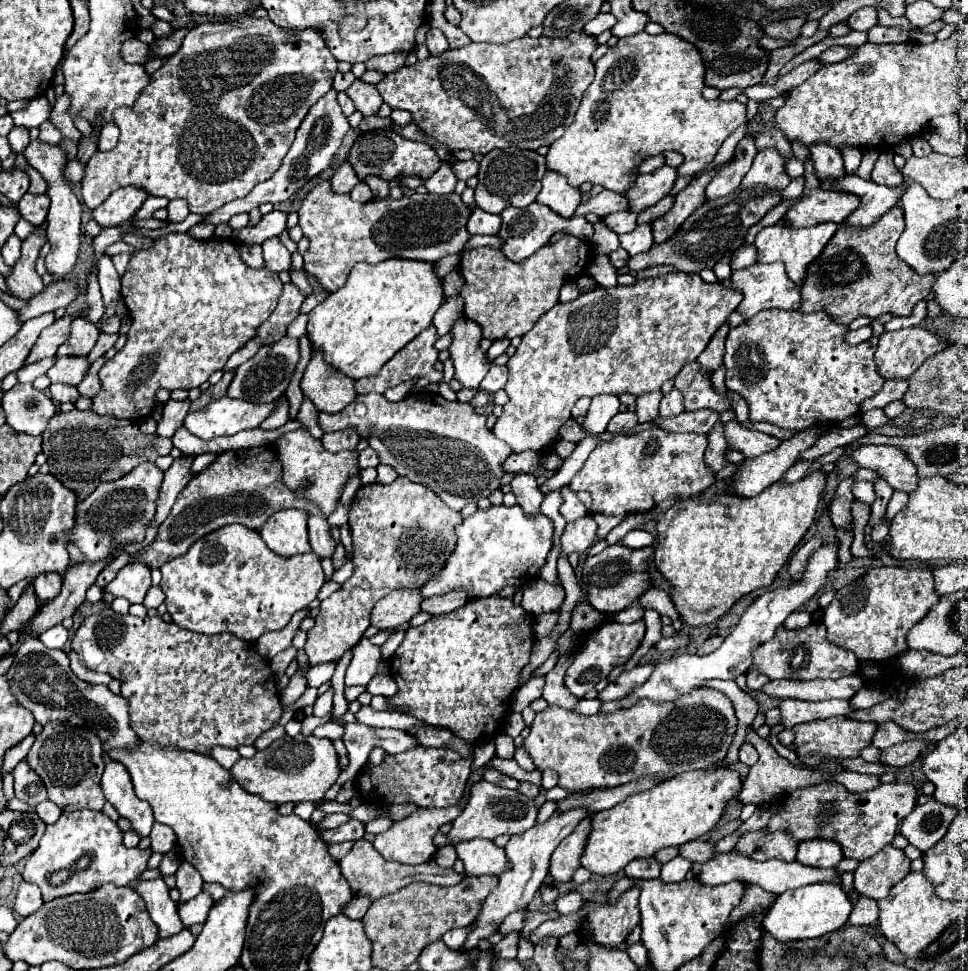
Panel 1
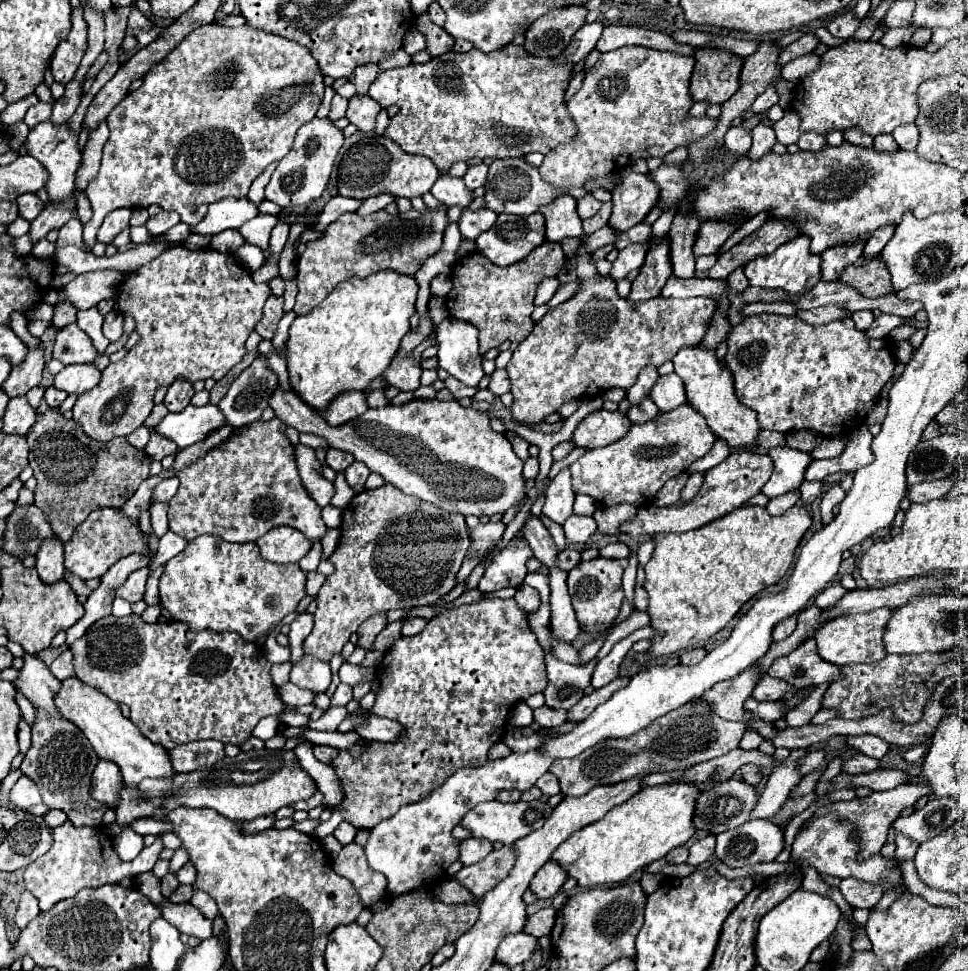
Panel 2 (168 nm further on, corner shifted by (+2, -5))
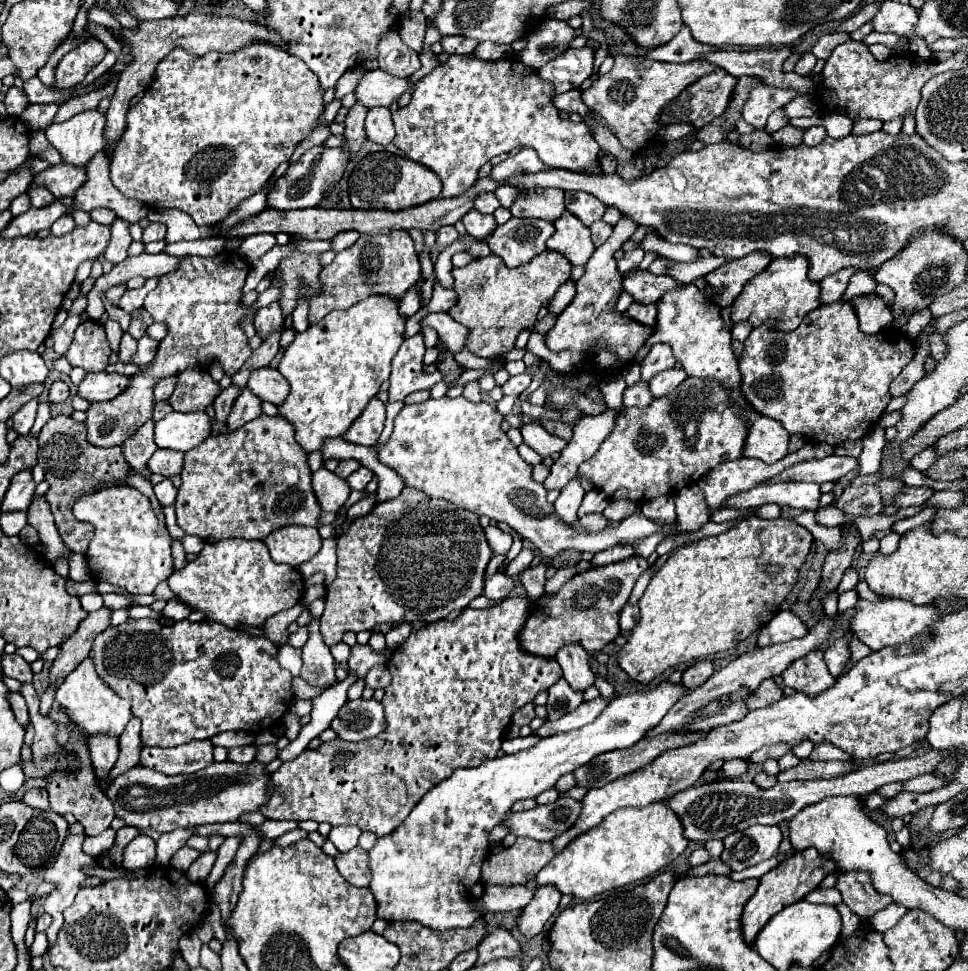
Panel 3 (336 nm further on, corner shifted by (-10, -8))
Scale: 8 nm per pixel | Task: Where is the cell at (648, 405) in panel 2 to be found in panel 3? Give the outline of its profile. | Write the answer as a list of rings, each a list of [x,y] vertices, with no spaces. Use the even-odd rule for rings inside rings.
[[[637,381],[635,385],[631,385],[623,391],[625,407],[647,407],[651,403],[651,399],[653,399],[653,395],[649,391],[649,385],[643,381]]]

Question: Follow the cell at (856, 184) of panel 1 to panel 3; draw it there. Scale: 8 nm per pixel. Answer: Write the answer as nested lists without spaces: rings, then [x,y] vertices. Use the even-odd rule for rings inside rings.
[[[843,269],[843,271],[837,271],[835,275],[823,279],[821,285],[821,293],[819,293],[819,301],[821,303],[835,303],[843,297],[845,289],[847,289],[847,283],[851,279],[851,275],[857,273],[857,269]]]

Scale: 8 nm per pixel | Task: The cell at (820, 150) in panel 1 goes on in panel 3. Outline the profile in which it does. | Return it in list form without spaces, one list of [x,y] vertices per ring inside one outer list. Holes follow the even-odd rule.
[[[811,127],[811,129],[805,129],[805,135],[803,135],[803,143],[805,145],[819,145],[823,139],[825,139],[827,131],[825,127]]]

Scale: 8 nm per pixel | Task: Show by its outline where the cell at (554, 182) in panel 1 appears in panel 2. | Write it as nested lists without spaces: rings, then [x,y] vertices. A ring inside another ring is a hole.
[[[561,194],[553,200],[553,204],[539,208],[539,212],[547,220],[545,236],[549,242],[559,242],[567,236],[577,236],[577,238],[583,236],[581,218],[575,212],[575,204],[577,204],[577,200],[573,196]]]

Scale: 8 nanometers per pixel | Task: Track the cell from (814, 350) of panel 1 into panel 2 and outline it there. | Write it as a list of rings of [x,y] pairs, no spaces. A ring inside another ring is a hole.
[[[759,314],[759,316],[751,316],[745,318],[741,324],[737,324],[733,328],[733,332],[727,338],[727,354],[725,354],[725,364],[733,374],[733,382],[735,382],[735,396],[739,398],[741,404],[749,406],[751,410],[757,412],[757,420],[761,428],[767,430],[777,430],[777,432],[789,432],[789,430],[813,430],[819,432],[823,436],[845,436],[853,430],[857,430],[861,424],[865,424],[865,416],[867,412],[875,406],[875,402],[879,400],[879,392],[885,386],[885,382],[893,376],[893,368],[895,362],[891,358],[891,350],[887,350],[885,346],[889,346],[889,340],[881,338],[881,340],[867,340],[863,332],[855,330],[855,324],[851,318],[847,320],[835,320],[831,324],[823,324],[823,326],[809,326],[801,320],[797,320],[795,316],[783,316],[783,314]]]

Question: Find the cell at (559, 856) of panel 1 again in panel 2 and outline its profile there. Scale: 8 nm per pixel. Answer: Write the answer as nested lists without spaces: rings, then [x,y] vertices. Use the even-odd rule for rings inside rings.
[[[549,860],[531,880],[531,890],[537,894],[537,898],[553,898],[567,878],[567,872],[563,872],[563,868],[555,864],[555,860]]]

